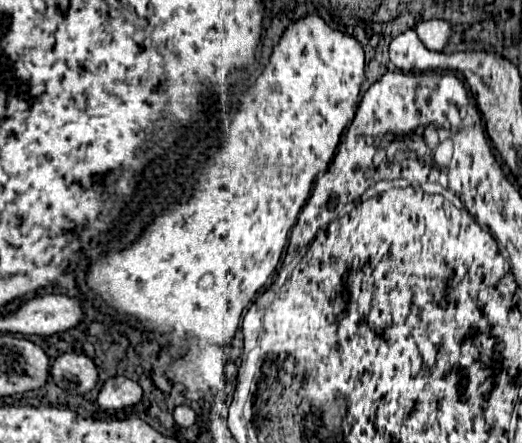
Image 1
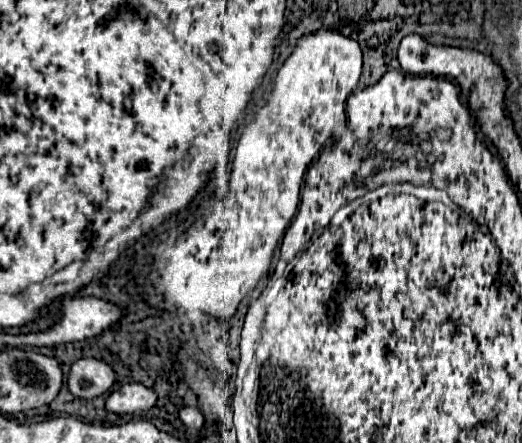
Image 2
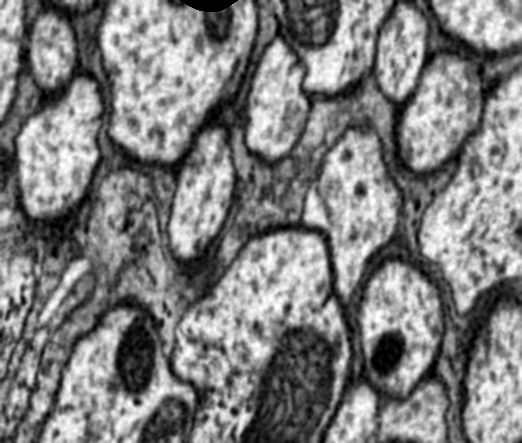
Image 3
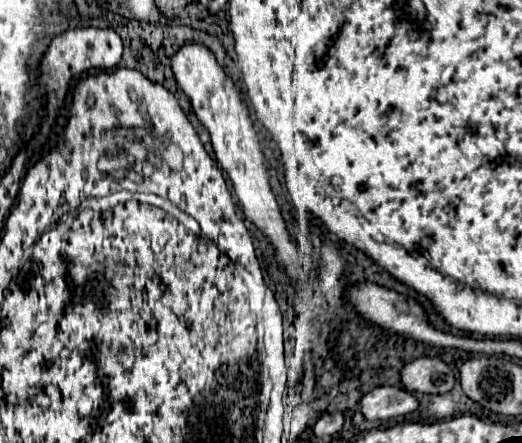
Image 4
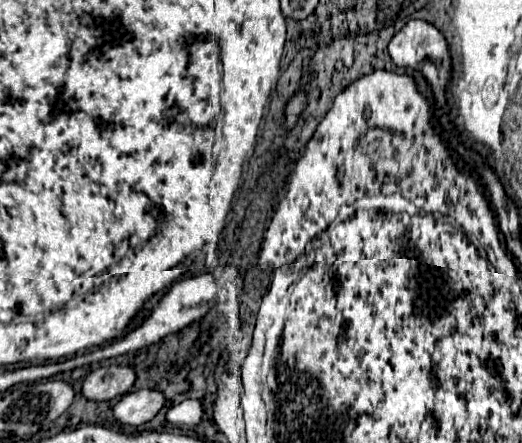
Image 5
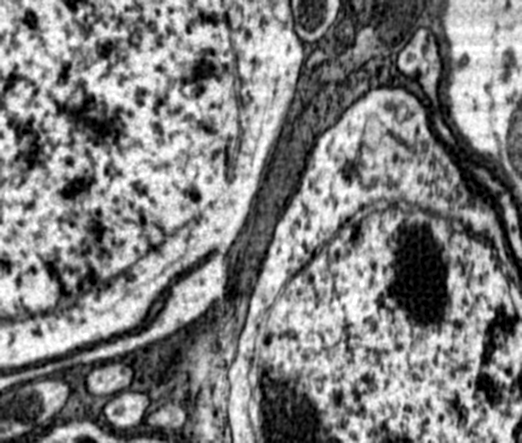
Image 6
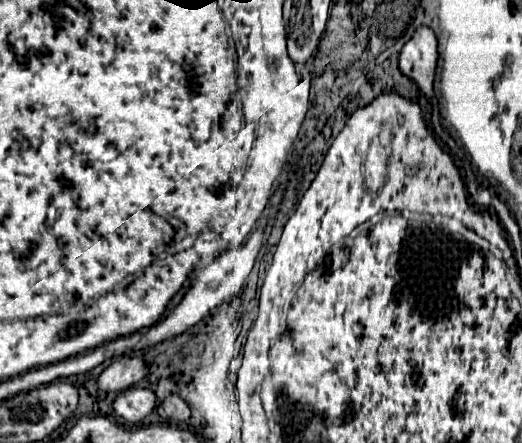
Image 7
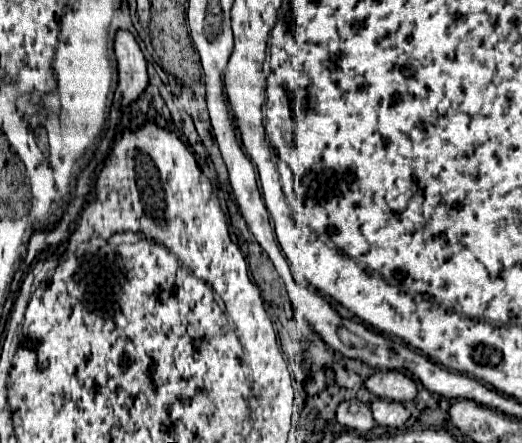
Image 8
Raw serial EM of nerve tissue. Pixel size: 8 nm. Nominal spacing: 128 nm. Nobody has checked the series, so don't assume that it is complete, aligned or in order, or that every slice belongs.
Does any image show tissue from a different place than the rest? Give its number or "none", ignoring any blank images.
3

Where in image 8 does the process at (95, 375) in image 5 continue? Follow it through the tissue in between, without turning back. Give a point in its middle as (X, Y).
(394, 385)

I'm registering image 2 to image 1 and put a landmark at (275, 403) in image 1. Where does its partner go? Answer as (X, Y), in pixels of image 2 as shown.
(276, 407)

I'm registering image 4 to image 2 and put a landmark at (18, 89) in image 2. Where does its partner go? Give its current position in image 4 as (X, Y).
(500, 94)

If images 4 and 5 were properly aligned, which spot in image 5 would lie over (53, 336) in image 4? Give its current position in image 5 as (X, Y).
(481, 338)

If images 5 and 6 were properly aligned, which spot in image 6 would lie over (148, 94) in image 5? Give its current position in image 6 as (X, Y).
(159, 92)

